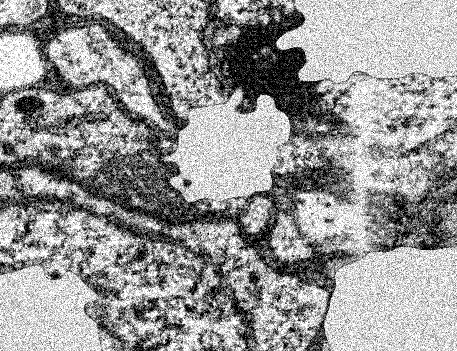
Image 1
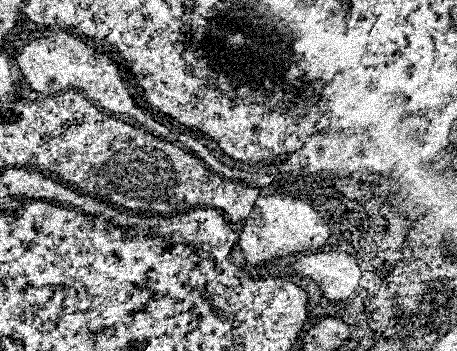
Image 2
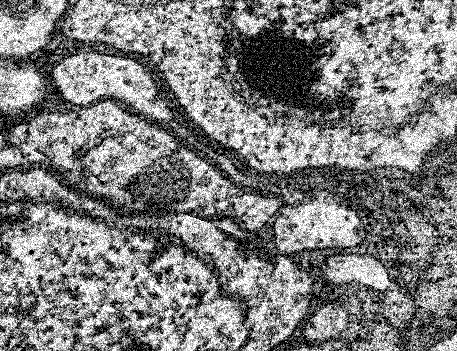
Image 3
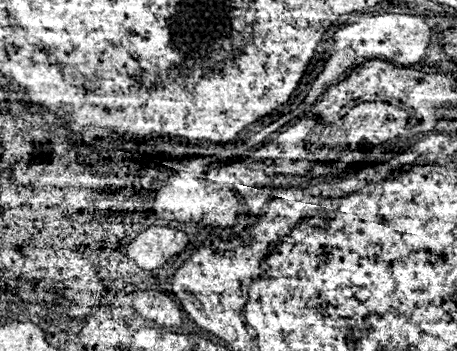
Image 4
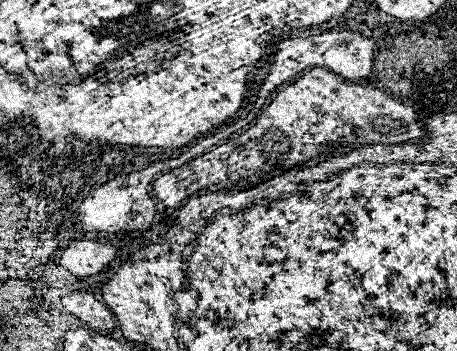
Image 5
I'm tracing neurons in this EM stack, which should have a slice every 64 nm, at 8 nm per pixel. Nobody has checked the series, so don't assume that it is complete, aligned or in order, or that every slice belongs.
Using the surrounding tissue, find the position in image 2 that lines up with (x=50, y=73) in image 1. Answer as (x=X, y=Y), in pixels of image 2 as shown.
(x=19, y=83)

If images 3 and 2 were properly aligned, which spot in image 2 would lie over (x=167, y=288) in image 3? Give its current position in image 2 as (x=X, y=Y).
(x=173, y=281)

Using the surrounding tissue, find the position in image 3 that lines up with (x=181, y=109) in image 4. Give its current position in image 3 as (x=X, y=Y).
(x=305, y=141)

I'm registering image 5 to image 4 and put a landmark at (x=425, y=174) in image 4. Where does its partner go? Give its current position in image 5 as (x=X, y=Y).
(x=371, y=175)

